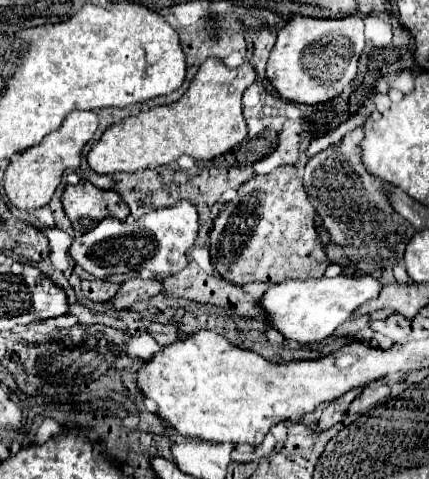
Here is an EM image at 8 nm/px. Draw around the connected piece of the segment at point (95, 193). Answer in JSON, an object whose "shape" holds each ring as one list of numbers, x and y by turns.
{"shape":[[87,179,79,181,77,185,65,187,63,209,75,233,91,231,105,217,115,217,123,221,129,215,129,207,119,197,119,193,97,189]]}

